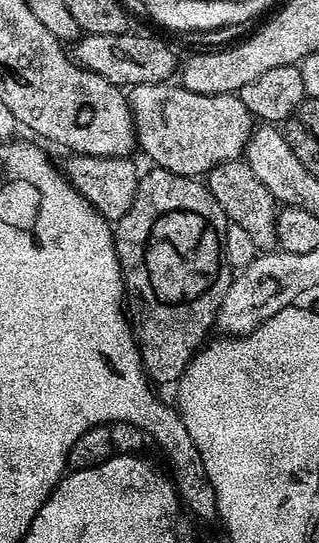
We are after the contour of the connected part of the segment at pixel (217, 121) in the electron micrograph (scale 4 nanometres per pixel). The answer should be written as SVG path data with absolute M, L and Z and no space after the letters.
M165 83L163 85L134 85L131 86L130 92L127 94L128 104L132 107L132 121L136 125L136 144L139 152L144 152L146 156L152 160L153 166L165 169L171 173L177 173L183 177L193 179L203 178L216 165L221 165L227 161L235 161L245 156L248 148L248 140L252 137L254 128L254 118L252 112L244 106L242 99L235 93L195 93L189 89L185 89L179 83Z

